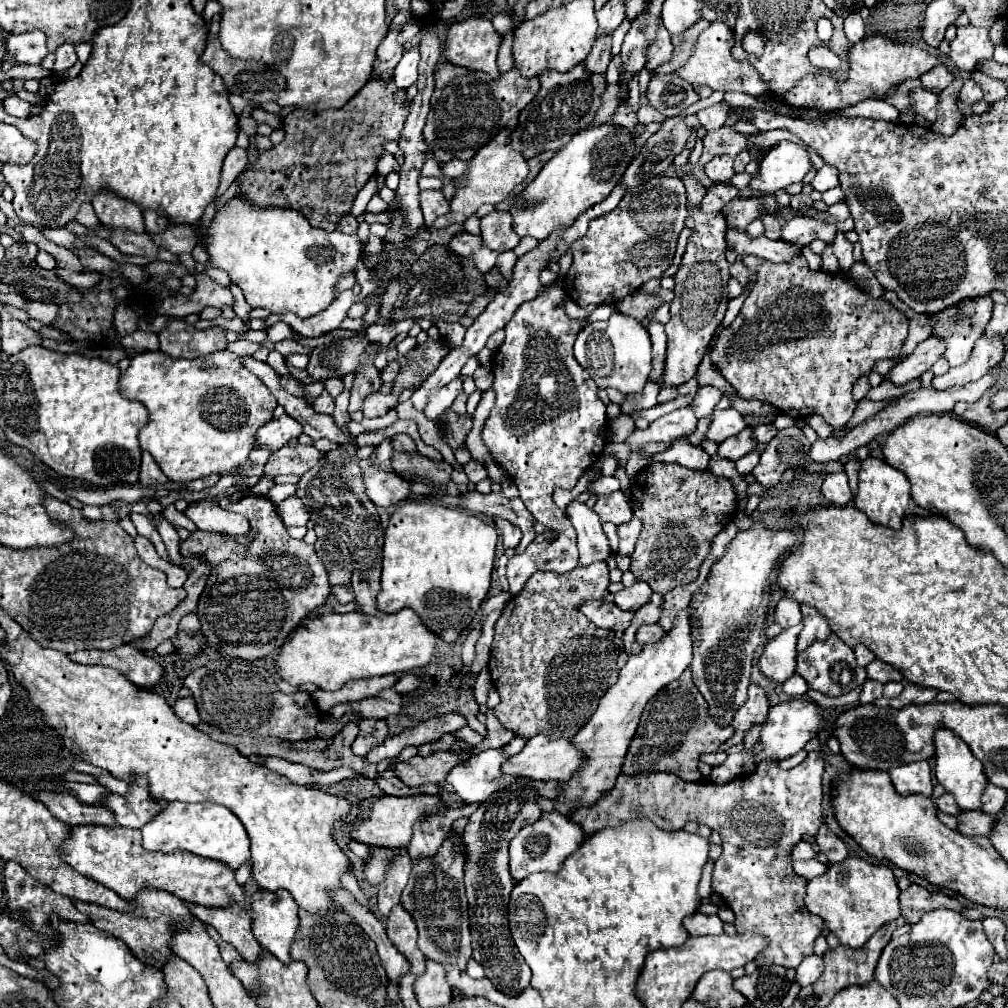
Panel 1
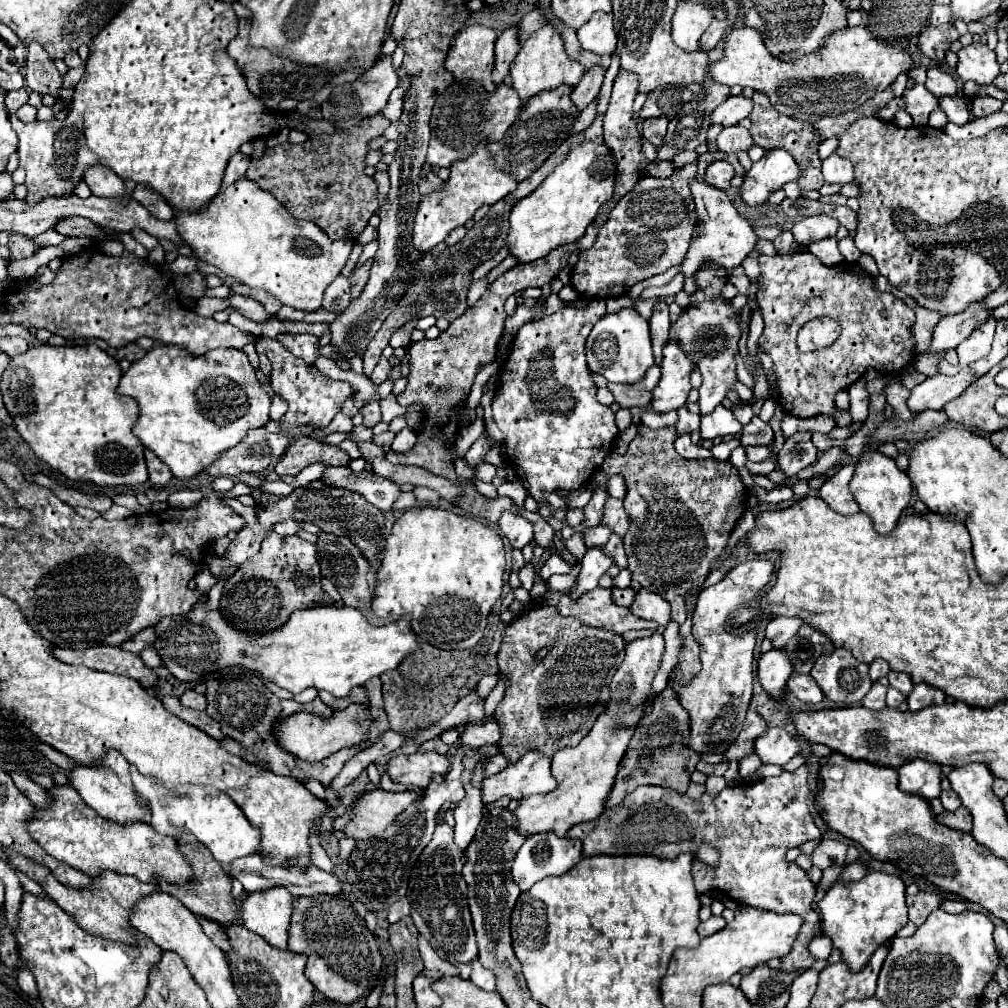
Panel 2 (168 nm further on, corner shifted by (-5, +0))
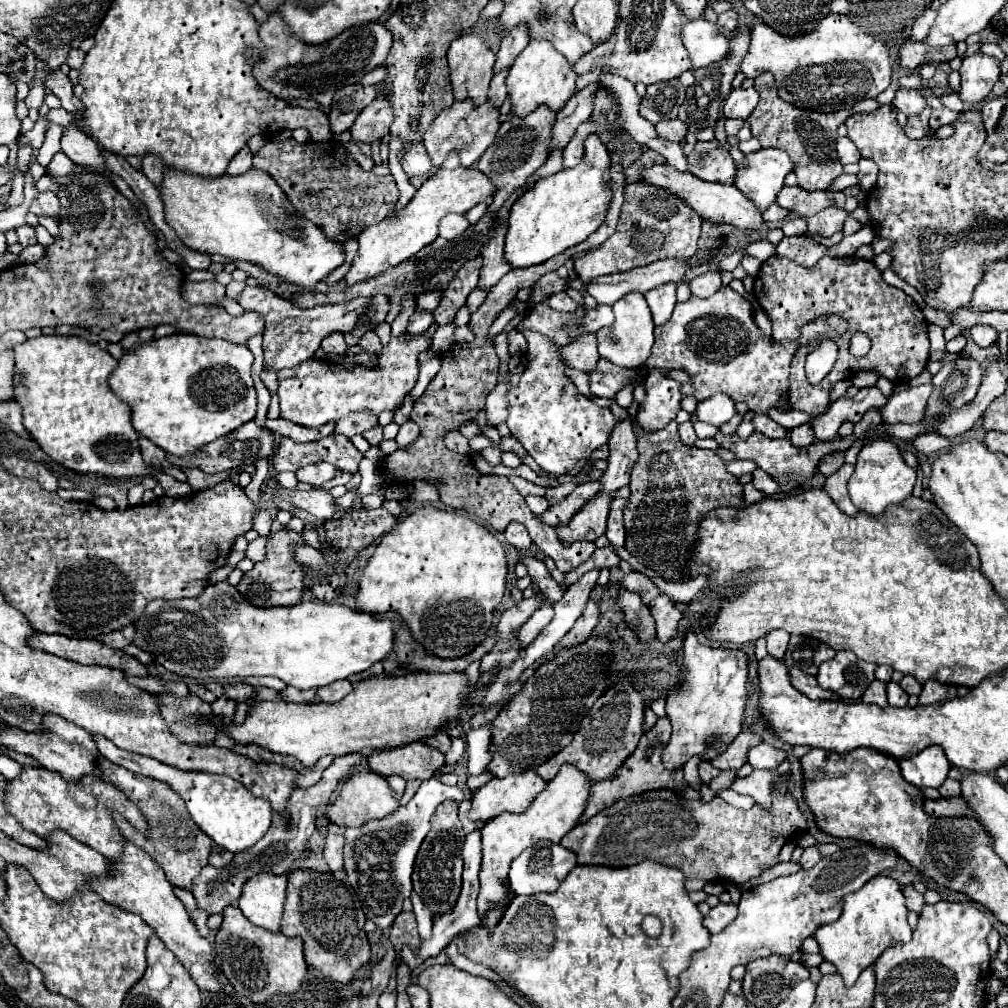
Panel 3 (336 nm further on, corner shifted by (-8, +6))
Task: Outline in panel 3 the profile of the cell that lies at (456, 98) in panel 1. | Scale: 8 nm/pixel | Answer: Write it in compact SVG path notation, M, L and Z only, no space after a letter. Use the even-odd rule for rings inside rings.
M464 99L464 101L456 101L452 107L446 107L434 119L430 131L426 131L424 135L424 147L432 159L432 165L440 167L450 151L458 151L462 167L470 167L492 145L496 131L500 127L498 119L500 119L500 111L494 109L492 103L474 105L470 99Z

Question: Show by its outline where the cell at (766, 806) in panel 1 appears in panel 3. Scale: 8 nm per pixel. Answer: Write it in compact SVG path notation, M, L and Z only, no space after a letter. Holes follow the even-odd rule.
M668 789L646 791L634 797L620 799L612 807L606 807L604 811L594 815L588 823L574 827L570 833L564 835L560 845L576 853L578 865L628 867L628 865L636 865L642 861L656 861L656 863L680 869L684 873L688 891L698 891L706 883L716 881L716 879L730 879L742 885L750 881L752 877L762 875L768 867L776 863L776 857L782 845L796 829L806 829L806 817L800 813L798 803L792 799L790 793L786 795L774 793L772 811L766 811L766 809L760 811L760 809L762 809L760 805L754 805L752 811L740 811L724 803L724 799L720 797L716 797L712 803L702 803L702 801L684 799L678 793L668 791Z

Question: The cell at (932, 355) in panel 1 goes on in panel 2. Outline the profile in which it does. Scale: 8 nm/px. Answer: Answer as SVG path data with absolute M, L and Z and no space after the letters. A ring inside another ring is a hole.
M977 301L977 303L971 303L963 313L941 317L941 321L937 323L937 327L933 331L933 339L931 339L931 347L929 347L927 355L939 355L949 349L955 349L989 315L991 315L991 311L985 309L981 301Z

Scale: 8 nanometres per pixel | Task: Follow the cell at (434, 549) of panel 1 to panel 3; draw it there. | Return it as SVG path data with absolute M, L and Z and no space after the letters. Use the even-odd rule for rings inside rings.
M420 507L380 539L360 577L356 609L366 613L398 611L408 623L412 637L426 653L440 655L440 659L454 659L468 655L486 639L486 631L492 627L494 609L504 595L506 573L504 547L490 529L456 511Z

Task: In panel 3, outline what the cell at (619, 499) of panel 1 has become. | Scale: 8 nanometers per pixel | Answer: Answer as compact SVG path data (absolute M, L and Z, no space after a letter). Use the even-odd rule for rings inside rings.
M612 499L610 503L610 515L606 525L606 537L614 547L624 547L624 523L622 523L622 511L624 511L624 499Z

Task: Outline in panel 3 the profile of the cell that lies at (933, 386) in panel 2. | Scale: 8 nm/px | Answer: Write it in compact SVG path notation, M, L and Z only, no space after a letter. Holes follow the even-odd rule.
M932 383L920 385L920 387L910 387L908 391L894 393L888 401L888 405L880 411L882 421L888 425L894 423L918 423L922 419L924 409L926 409L926 399L932 393Z

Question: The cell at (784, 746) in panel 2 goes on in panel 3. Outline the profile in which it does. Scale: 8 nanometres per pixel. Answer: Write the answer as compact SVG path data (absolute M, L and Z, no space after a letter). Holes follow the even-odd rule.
M760 743L758 747L752 747L748 753L748 763L754 769L776 769L782 761L786 759L786 751L784 749L776 749L772 745Z

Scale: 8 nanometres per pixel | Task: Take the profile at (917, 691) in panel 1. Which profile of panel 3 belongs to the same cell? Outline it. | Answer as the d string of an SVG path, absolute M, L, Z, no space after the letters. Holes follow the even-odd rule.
M926 681L918 699L920 699L922 705L930 705L930 703L954 699L956 693L958 693L958 689L952 687L952 685L944 685L940 681Z

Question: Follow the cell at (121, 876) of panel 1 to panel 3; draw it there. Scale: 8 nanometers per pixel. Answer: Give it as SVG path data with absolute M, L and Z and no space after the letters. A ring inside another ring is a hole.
M24 765L22 775L14 781L8 781L4 805L6 811L14 815L26 831L46 839L54 829L62 829L76 841L86 843L94 851L106 855L106 859L118 859L124 845L124 837L118 831L112 815L120 813L142 833L146 833L148 827L140 809L112 783L104 779L82 779L82 783L70 783L58 773L34 765Z

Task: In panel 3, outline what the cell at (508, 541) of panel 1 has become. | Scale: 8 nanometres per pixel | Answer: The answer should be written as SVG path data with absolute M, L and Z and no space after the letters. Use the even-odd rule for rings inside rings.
M512 521L512 523L508 525L508 529L504 531L504 537L506 537L506 541L508 541L510 545L514 545L514 547L520 549L520 551L530 549L530 545L532 545L532 539L530 539L526 527L524 527L522 523L516 523L516 521Z

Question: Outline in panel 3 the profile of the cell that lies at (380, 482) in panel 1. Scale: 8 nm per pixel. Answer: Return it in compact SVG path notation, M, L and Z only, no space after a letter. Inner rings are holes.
M314 463L308 467L302 467L296 471L296 479L302 483L310 483L314 487L320 487L322 483L330 481L336 475L336 469L330 467L328 463Z

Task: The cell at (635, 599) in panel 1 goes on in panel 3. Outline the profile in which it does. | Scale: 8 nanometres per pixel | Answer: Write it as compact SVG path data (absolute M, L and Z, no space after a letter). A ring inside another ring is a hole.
M658 595L650 603L650 611L652 611L652 617L656 621L658 639L662 643L668 643L678 633L678 621L682 619L682 613L672 605L668 595Z

